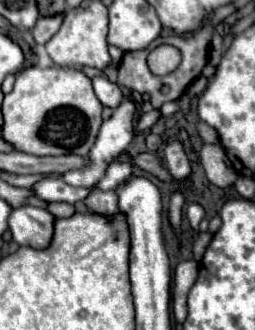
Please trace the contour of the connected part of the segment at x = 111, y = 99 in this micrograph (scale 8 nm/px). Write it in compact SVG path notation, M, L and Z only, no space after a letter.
M94 77L92 83L94 83L96 97L100 99L100 103L104 107L112 107L114 109L114 107L118 107L124 101L124 91L116 83L112 83L110 79L106 79L106 77Z

